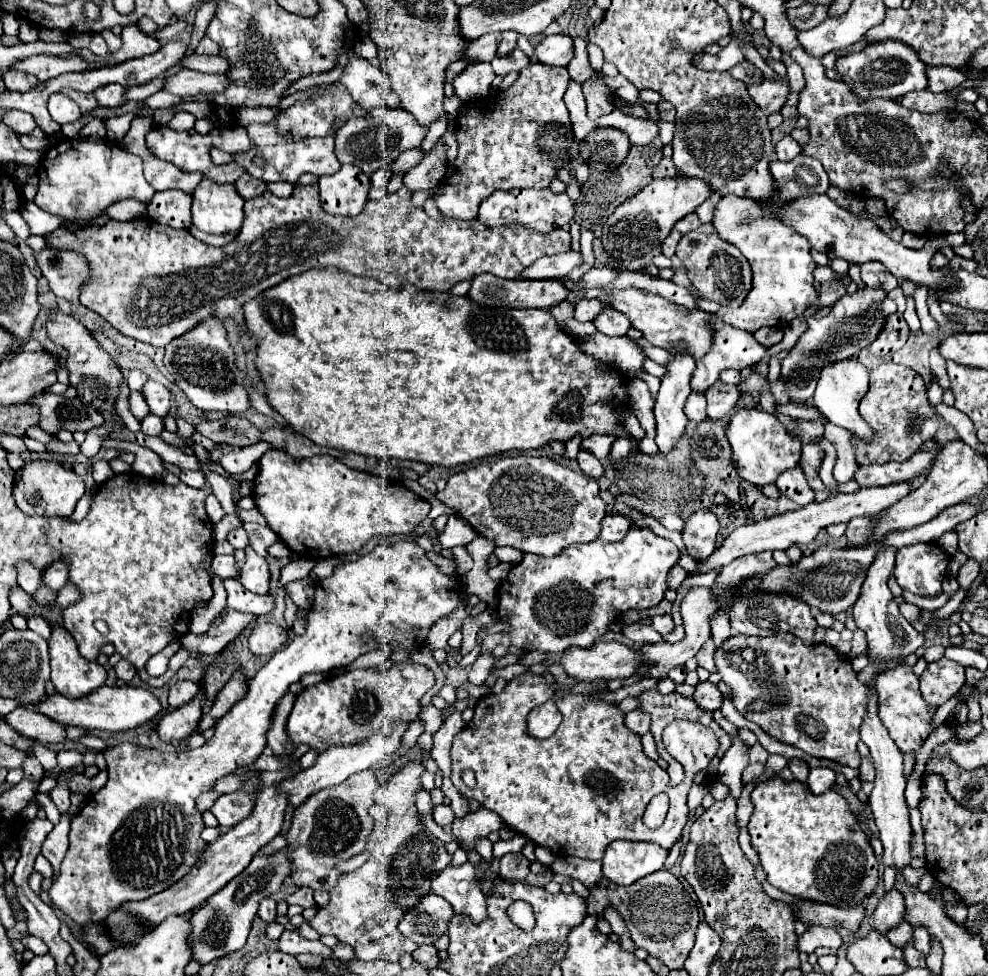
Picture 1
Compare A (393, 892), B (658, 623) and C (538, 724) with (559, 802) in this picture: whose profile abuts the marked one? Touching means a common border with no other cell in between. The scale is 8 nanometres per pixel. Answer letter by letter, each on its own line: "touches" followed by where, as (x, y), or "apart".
A: apart
B: apart
C: touches (554, 730)

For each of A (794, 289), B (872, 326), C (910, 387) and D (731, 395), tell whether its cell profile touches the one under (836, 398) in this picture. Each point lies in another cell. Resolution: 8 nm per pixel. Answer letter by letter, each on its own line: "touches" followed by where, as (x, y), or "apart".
A: apart
B: touches (816, 382)
C: touches (862, 416)
D: apart

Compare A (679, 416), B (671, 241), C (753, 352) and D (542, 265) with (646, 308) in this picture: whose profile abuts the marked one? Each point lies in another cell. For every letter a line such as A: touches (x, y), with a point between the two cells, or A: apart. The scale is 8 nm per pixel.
A: touches (685, 353)
B: apart
C: touches (711, 339)
D: apart

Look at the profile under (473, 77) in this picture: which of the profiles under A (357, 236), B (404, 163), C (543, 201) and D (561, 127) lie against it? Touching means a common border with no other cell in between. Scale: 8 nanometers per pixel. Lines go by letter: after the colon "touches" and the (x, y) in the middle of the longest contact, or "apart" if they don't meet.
A: apart
B: apart
C: apart
D: touches (479, 99)

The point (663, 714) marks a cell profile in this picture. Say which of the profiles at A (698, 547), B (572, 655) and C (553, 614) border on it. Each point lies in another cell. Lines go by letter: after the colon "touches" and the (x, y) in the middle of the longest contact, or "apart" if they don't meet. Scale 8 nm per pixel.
A: apart
B: apart
C: apart

